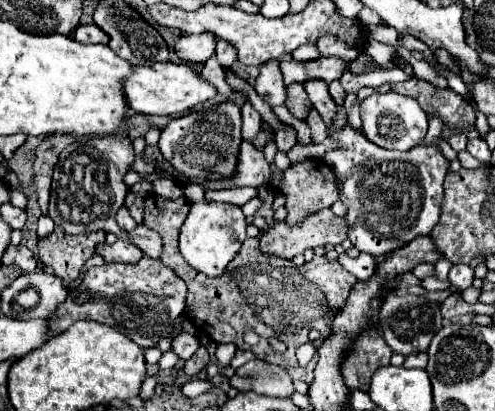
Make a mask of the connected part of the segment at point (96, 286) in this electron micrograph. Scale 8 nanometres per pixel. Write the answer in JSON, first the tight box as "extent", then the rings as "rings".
{"extent":[49,256,185,348],"rings":[[[143,256],[135,264],[103,264],[91,268],[79,288],[69,290],[65,304],[53,312],[49,324],[53,324],[53,334],[61,334],[77,320],[93,320],[117,328],[117,332],[129,336],[139,348],[151,348],[171,334],[177,316],[185,308],[185,294],[185,282],[163,266],[161,260]]]}

